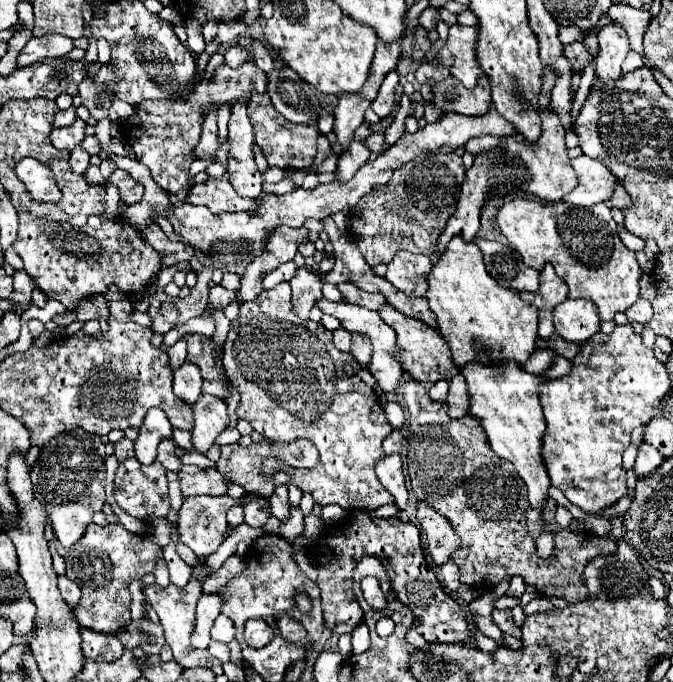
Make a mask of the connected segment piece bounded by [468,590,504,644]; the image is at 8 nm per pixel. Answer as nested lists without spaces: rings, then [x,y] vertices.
[[[492,590],[490,594],[484,594],[484,596],[480,596],[480,598],[476,598],[474,602],[468,604],[476,628],[478,628],[484,636],[494,638],[498,644],[500,644],[500,640],[502,640],[502,632],[500,632],[500,628],[492,622],[492,610],[494,610],[496,598],[500,598],[502,594],[504,594],[504,592],[500,592],[500,594],[496,596],[494,590]]]

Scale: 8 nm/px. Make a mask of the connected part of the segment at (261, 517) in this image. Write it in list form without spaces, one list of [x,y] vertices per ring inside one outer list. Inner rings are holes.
[[[264,498],[254,500],[250,504],[244,504],[244,522],[250,524],[252,528],[262,528],[268,518],[270,518],[270,514],[268,514]]]

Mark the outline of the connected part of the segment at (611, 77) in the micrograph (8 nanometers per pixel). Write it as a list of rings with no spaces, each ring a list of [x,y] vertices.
[[[620,24],[602,28],[598,34],[598,44],[600,44],[600,56],[598,56],[598,64],[596,64],[596,80],[592,84],[592,90],[598,84],[606,86],[606,84],[616,82],[622,76],[620,74],[622,62],[624,62],[626,54],[630,52],[628,36]]]

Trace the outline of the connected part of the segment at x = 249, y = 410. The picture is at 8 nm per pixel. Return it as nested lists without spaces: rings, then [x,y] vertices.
[[[282,282],[272,290],[264,290],[256,300],[240,304],[240,316],[230,322],[230,332],[224,342],[222,364],[226,376],[240,388],[242,402],[238,416],[248,420],[252,428],[268,440],[292,442],[296,438],[310,440],[318,452],[320,462],[312,470],[286,470],[292,474],[292,484],[302,492],[310,492],[320,506],[340,504],[344,510],[376,510],[392,500],[392,494],[376,478],[374,466],[384,456],[382,442],[394,430],[386,420],[374,388],[366,386],[360,378],[348,378],[342,370],[344,362],[354,362],[350,354],[334,348],[332,332],[322,324],[302,320],[292,312],[290,284]]]

